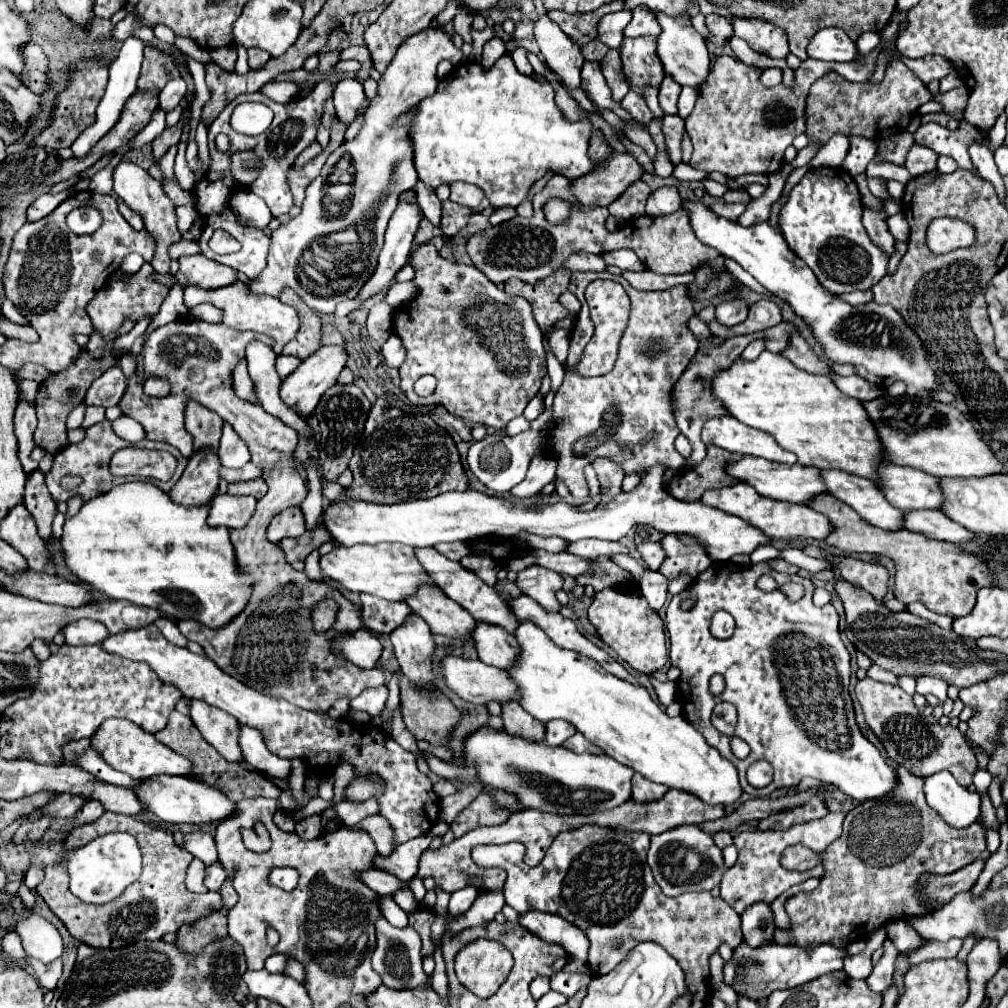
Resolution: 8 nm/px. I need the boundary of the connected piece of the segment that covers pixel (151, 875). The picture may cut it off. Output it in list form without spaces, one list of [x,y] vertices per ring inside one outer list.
[[[106,813],[96,823],[74,827],[68,833],[64,849],[74,851],[76,847],[82,847],[84,843],[90,843],[92,839],[110,831],[128,831],[136,837],[142,851],[142,875],[132,885],[128,885],[120,897],[104,905],[88,905],[76,899],[68,889],[68,873],[64,871],[64,867],[48,867],[44,881],[36,887],[38,895],[60,917],[60,921],[66,925],[74,939],[96,949],[126,947],[128,943],[138,941],[158,941],[166,933],[176,933],[184,923],[194,923],[196,919],[202,919],[204,915],[222,909],[220,893],[198,895],[186,889],[184,875],[192,861],[192,855],[174,843],[172,833],[138,821],[136,817]]]

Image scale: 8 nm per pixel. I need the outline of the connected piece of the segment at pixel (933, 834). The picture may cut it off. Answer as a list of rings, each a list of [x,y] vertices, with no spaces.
[[[902,765],[896,767],[896,791],[884,799],[868,799],[854,809],[848,811],[844,819],[844,831],[840,839],[836,839],[824,853],[824,877],[820,885],[808,893],[796,893],[786,901],[786,913],[792,919],[792,929],[782,931],[776,929],[775,941],[780,944],[797,944],[802,947],[812,947],[821,943],[830,943],[834,947],[846,947],[848,939],[866,939],[870,931],[890,923],[900,917],[918,917],[926,915],[924,903],[920,903],[920,875],[948,875],[952,871],[962,869],[964,865],[976,859],[988,859],[990,851],[986,849],[986,833],[978,823],[973,823],[966,829],[948,827],[936,811],[932,811],[924,799],[922,783],[924,779],[906,771]]]

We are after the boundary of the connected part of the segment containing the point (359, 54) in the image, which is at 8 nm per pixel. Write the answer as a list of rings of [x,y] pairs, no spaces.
[[[348,47],[346,51],[342,51],[342,57],[340,59],[356,59],[362,63],[362,69],[358,71],[358,79],[364,81],[368,75],[368,71],[372,69],[372,57],[370,57],[370,51],[366,47]]]

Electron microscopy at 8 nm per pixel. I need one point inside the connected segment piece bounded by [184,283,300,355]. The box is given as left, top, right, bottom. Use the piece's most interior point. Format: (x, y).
(259, 313)

